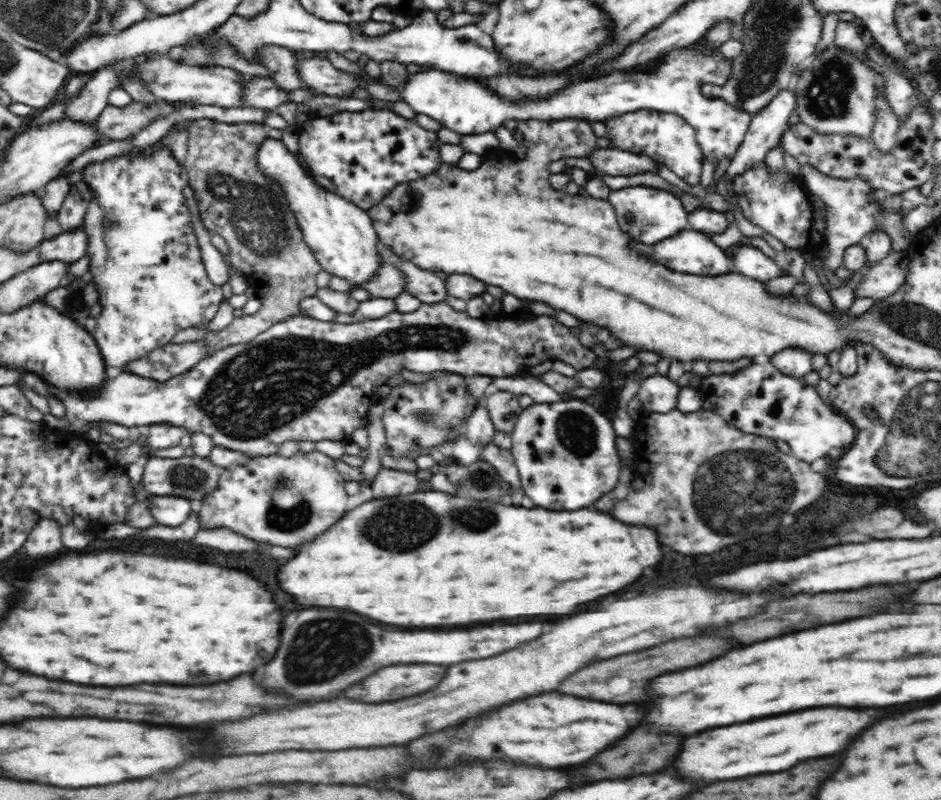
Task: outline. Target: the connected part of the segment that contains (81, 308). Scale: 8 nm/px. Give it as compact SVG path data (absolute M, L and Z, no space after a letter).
M89 272L85 277L87 286L82 288L79 288L76 284L60 286L52 289L43 300L46 300L46 304L58 308L58 311L62 314L84 326L87 318L90 317L91 306L98 301L98 290L100 290L98 285L93 286L92 278L88 276Z

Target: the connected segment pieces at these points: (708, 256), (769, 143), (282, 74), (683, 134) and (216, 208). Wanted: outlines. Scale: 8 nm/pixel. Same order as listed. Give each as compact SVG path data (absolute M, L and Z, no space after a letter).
M686 228L648 249L650 255L668 260L674 264L668 267L682 273L702 272L704 268L704 272L708 270L710 274L719 275L726 273L724 270L732 264L732 258L725 255L725 251L712 242L708 235L692 228Z
M792 88L782 90L757 114L751 115L750 126L746 136L741 140L740 146L735 150L734 156L730 159L730 164L726 169L726 174L730 177L742 174L750 170L756 162L764 160L770 148L774 148L779 143L779 138L790 128L788 118L795 110L795 99Z
M266 46L260 50L258 65L268 68L270 78L278 84L278 87L288 92L305 87L300 75L298 75L298 64L300 57L296 57L292 51L278 46Z
M638 109L636 112L626 112L617 118L606 120L604 124L609 129L606 137L611 140L610 147L632 153L644 153L657 163L670 168L674 174L683 178L686 184L694 186L700 182L703 152L695 137L694 128L678 113Z
M198 119L190 123L188 127L188 150L183 168L189 178L189 186L195 194L201 221L206 228L214 234L224 238L229 248L232 266L241 269L248 286L253 287L260 296L261 305L253 315L234 317L232 323L220 331L209 331L204 340L218 351L228 345L246 344L254 340L258 334L262 334L276 321L286 320L288 317L300 315L299 302L306 297L315 295L317 274L321 271L320 263L303 239L301 228L297 220L291 214L285 196L277 184L270 183L265 176L257 170L254 163L254 152L258 150L258 144L265 139L268 128L258 122L244 122L241 124L227 124L212 119Z

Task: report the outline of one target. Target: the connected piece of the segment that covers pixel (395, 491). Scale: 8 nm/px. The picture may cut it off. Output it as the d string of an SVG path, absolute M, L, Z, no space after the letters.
M381 467L370 484L372 499L415 493L418 482L416 473Z

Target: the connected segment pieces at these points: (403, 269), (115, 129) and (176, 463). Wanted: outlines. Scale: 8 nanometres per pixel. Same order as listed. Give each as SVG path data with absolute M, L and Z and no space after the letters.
M393 252L393 265L403 274L405 278L405 291L412 296L418 298L423 303L434 304L445 301L447 288L445 282L438 278L432 271L422 269L412 262L410 259L402 259Z
M156 99L146 104L132 101L123 107L108 105L96 120L101 140L98 140L94 147L102 143L136 136L147 125L176 112L178 108L190 108L194 105L194 103L188 103L188 101L185 103L180 103L180 101L170 103L162 99Z
M190 452L180 458L160 458L151 453L147 457L141 478L142 486L150 496L173 496L200 500L217 485L222 470L208 459L192 455Z

